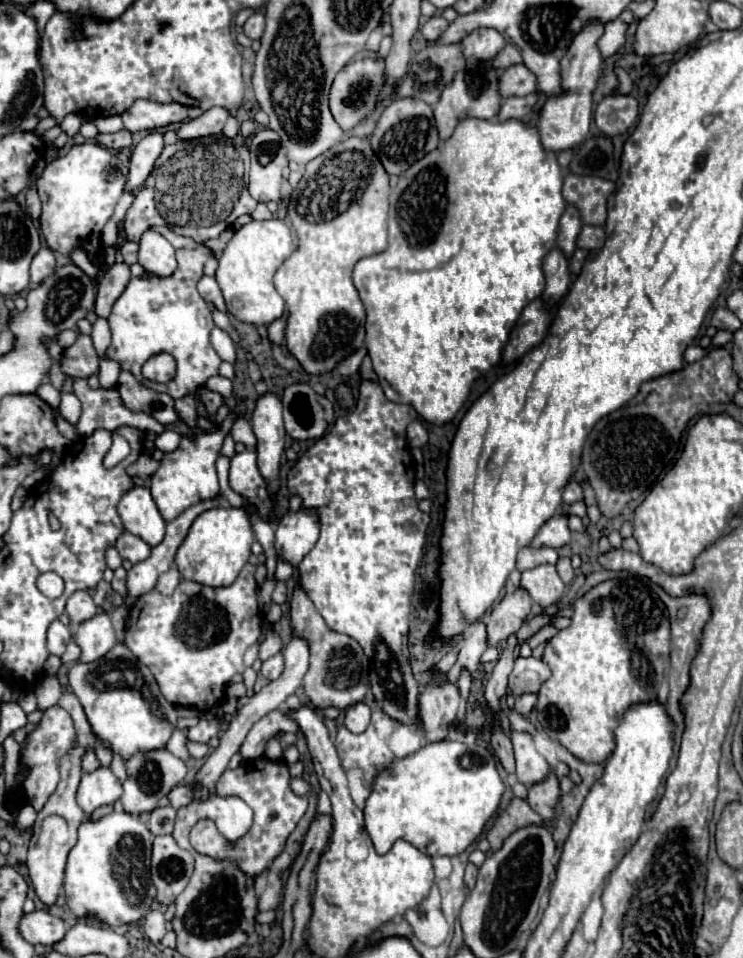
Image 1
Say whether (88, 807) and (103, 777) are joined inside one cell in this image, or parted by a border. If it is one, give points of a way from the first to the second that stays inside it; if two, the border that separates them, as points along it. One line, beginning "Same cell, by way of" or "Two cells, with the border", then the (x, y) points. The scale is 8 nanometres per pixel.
Same cell, by way of (85, 801), (96, 774)

